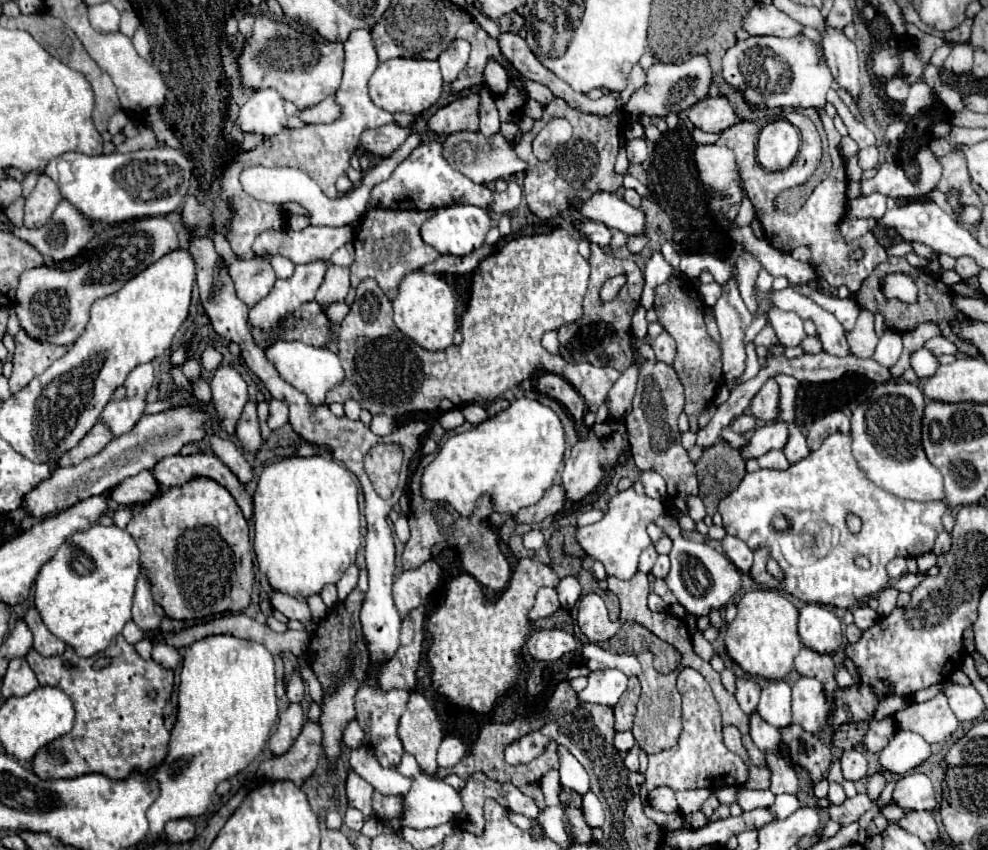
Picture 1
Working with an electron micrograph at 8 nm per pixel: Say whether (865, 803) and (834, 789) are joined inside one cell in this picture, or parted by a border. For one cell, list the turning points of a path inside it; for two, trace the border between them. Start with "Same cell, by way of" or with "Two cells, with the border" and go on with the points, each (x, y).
Two cells, with the border (826, 798), (827, 802), (829, 803), (829, 806), (840, 806), (841, 804), (843, 804), (843, 802), (845, 802), (845, 800), (848, 797)

